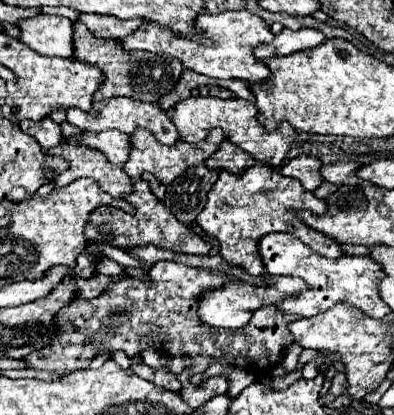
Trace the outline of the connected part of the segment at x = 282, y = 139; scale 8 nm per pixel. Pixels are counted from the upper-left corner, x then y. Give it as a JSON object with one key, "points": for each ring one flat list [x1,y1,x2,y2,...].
{"points":[[189,96,185,100,179,100,173,106,171,122,175,124,175,128,179,132,179,140,183,140,183,142,201,142,201,140,205,140,205,136,209,134,211,128,221,128,225,132,225,136,233,144,237,144,243,152,247,152,255,160,269,162,271,166,277,168,283,162,283,158,287,156,287,150,289,150,291,142,295,140,297,132,289,124,279,124,277,130,273,130,269,134,255,120,255,114,257,114,255,106,247,100,241,100,241,98,219,100,219,98,213,98,213,96]]}

